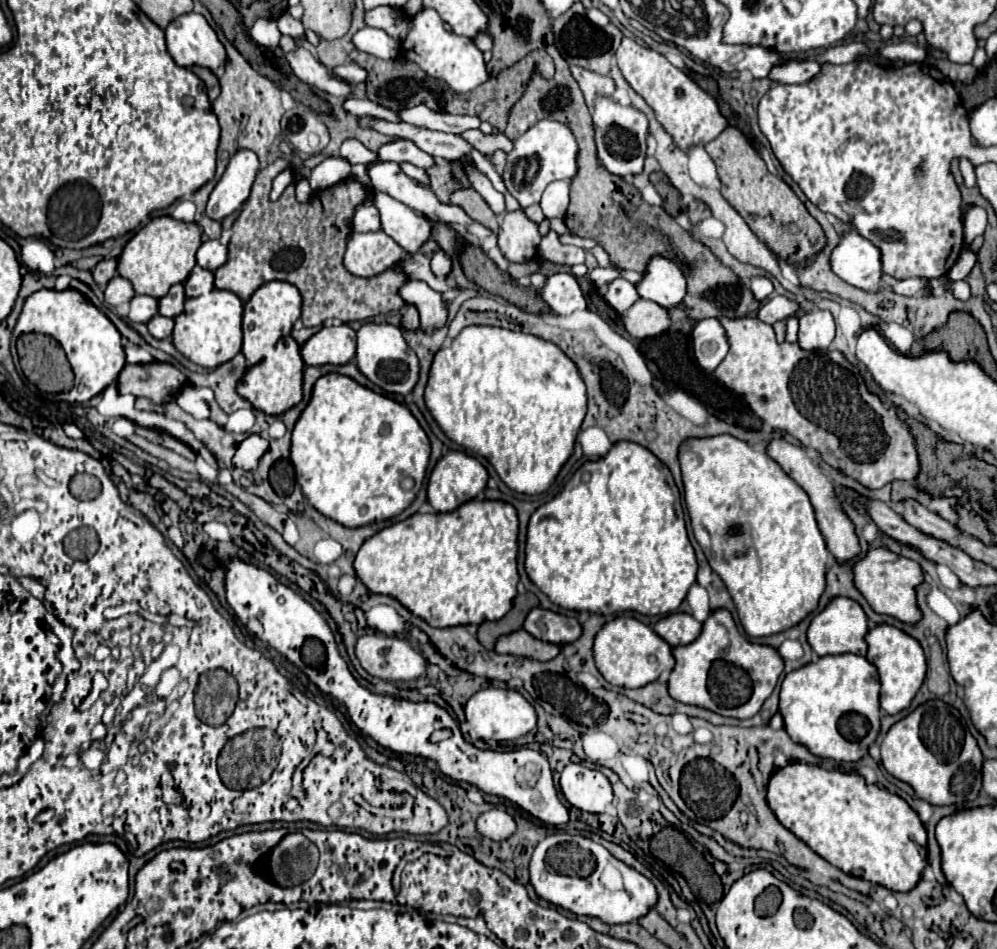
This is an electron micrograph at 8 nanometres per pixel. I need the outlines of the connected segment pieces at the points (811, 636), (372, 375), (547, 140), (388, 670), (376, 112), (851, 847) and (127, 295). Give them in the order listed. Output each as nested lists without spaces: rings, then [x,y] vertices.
[[[834,598],[814,620],[810,622],[808,628],[808,644],[818,656],[828,656],[828,654],[844,654],[852,652],[858,656],[866,656],[868,644],[864,640],[868,632],[868,618],[858,602],[852,602],[850,598]]]
[[[364,324],[358,332],[358,350],[356,350],[356,364],[360,372],[378,388],[382,388],[388,394],[400,394],[406,396],[414,390],[420,374],[418,356],[414,350],[406,344],[400,328],[392,324]]]
[[[540,120],[530,126],[518,140],[514,140],[514,148],[508,154],[504,184],[506,190],[520,202],[520,206],[530,206],[540,202],[540,194],[554,180],[572,180],[578,172],[576,164],[578,146],[570,128],[556,120]]]
[[[366,634],[356,642],[362,668],[382,680],[416,680],[426,674],[426,658],[412,648],[408,638]]]
[[[346,100],[344,108],[348,112],[352,112],[352,114],[358,114],[358,116],[374,116],[392,122],[401,122],[401,119],[395,112],[386,108],[380,108],[374,102],[368,102],[368,100]]]
[[[792,762],[786,768],[778,768],[774,772],[772,782],[768,784],[768,804],[772,806],[772,810],[774,810],[776,818],[780,820],[780,824],[786,826],[788,830],[792,830],[800,840],[804,840],[824,860],[828,860],[830,864],[834,864],[836,868],[840,868],[842,872],[846,872],[850,876],[860,876],[860,878],[864,878],[868,882],[874,882],[874,884],[880,884],[880,886],[884,886],[884,888],[888,888],[892,892],[910,892],[918,884],[918,880],[920,880],[920,876],[922,876],[922,872],[924,872],[924,868],[928,864],[928,836],[926,836],[926,828],[920,822],[918,814],[900,796],[890,794],[890,792],[878,788],[876,784],[866,784],[866,780],[860,774],[844,774],[840,770],[832,770],[830,772],[830,770],[822,770],[818,766],[808,766],[804,762]]]
[[[118,274],[112,278],[112,282],[108,282],[108,286],[106,286],[106,290],[104,290],[104,298],[106,298],[106,302],[112,304],[112,306],[130,302],[130,300],[134,298],[134,294],[136,294],[136,292],[134,292],[132,284],[130,284],[126,278],[118,276]]]

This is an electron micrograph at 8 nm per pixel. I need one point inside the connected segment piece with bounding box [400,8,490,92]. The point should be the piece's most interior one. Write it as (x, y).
(443, 55)

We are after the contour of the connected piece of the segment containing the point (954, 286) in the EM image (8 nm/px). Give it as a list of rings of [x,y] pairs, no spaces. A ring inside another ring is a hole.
[[[948,278],[949,291],[962,301],[967,301],[971,296],[971,290],[966,281],[952,281]]]

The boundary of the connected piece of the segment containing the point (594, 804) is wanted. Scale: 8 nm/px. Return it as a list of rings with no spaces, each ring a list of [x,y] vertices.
[[[568,764],[560,776],[560,790],[566,800],[584,812],[600,814],[612,802],[612,786],[608,778],[584,764]]]

